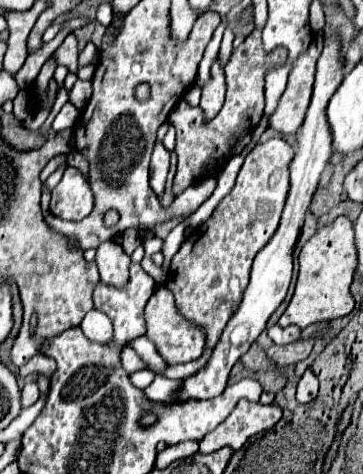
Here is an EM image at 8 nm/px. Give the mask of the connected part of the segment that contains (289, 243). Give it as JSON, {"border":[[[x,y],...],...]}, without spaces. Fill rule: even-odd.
{"border":[[[334,32],[328,38],[324,38],[324,50],[322,50],[322,56],[318,58],[318,64],[316,64],[312,102],[310,102],[306,120],[304,120],[304,124],[300,126],[300,130],[296,134],[296,144],[298,146],[294,150],[292,162],[288,164],[290,190],[288,190],[288,198],[286,198],[286,204],[284,204],[284,210],[282,210],[280,226],[278,226],[276,234],[268,240],[268,244],[256,254],[254,264],[252,264],[252,272],[250,272],[250,282],[248,282],[248,286],[244,290],[242,302],[238,304],[238,308],[234,310],[234,314],[228,320],[226,328],[222,330],[222,336],[220,336],[218,344],[214,346],[210,360],[206,362],[206,366],[202,370],[198,370],[196,374],[184,378],[178,392],[174,396],[170,396],[168,400],[164,400],[164,404],[176,404],[176,402],[188,402],[188,400],[208,400],[208,398],[214,398],[214,396],[222,394],[224,388],[226,388],[228,374],[230,374],[232,366],[242,358],[242,354],[248,352],[250,344],[266,328],[266,322],[272,316],[272,312],[286,298],[290,278],[292,278],[292,250],[294,250],[294,244],[296,244],[298,234],[302,230],[304,216],[308,212],[312,194],[318,188],[322,172],[324,172],[324,166],[328,164],[328,160],[332,156],[332,134],[330,134],[330,126],[328,126],[328,120],[326,120],[326,106],[328,106],[328,100],[332,98],[332,94],[336,92],[336,88],[340,86],[342,78],[344,78],[342,42],[340,42],[340,36]]]}

